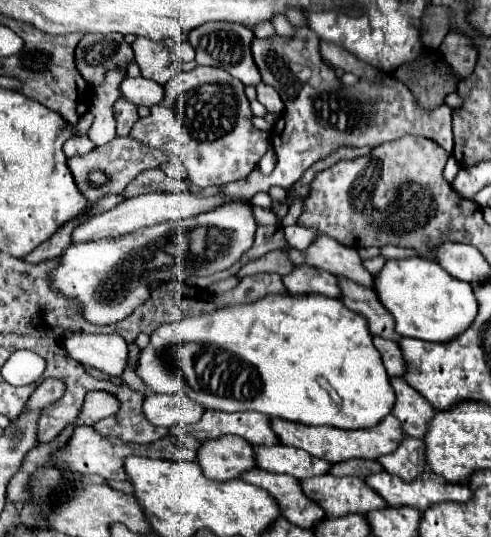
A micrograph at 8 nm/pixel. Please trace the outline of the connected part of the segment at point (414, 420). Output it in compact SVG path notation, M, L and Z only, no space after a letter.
M390 379L394 391L396 391L396 407L392 409L392 415L396 415L404 427L404 433L416 439L424 439L428 431L428 421L434 417L434 407L416 391L412 389L404 379Z

